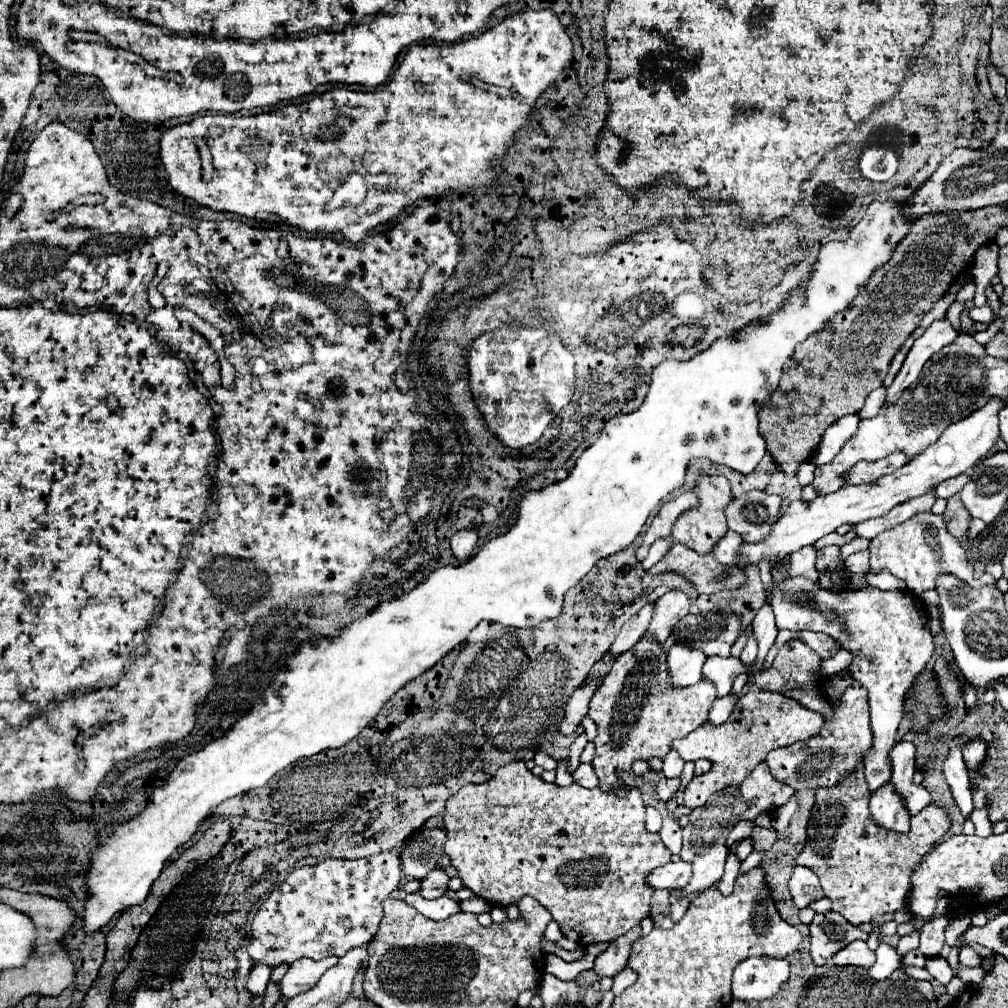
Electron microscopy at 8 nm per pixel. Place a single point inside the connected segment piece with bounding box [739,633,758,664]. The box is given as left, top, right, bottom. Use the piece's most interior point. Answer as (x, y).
(749, 653)

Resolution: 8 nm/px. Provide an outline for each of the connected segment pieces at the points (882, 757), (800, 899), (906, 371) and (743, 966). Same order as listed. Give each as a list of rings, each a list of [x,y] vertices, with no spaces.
[[[786,577],[784,581],[774,583],[770,595],[766,597],[766,603],[772,607],[776,615],[776,627],[788,629],[788,631],[820,631],[832,637],[842,649],[848,649],[852,653],[852,663],[846,667],[846,671],[852,675],[852,679],[860,681],[862,687],[868,689],[868,701],[870,701],[870,727],[872,727],[872,747],[864,757],[864,775],[870,793],[884,787],[892,777],[892,765],[888,759],[890,749],[896,743],[896,731],[904,715],[904,695],[910,689],[916,675],[920,675],[930,661],[934,653],[934,641],[930,633],[930,625],[926,619],[924,603],[918,595],[910,591],[882,591],[876,587],[864,587],[858,591],[828,591],[820,587],[818,583],[806,579],[806,577]]]
[[[794,867],[792,869],[788,889],[790,889],[792,901],[798,909],[808,907],[810,901],[816,901],[822,897],[822,887],[818,883],[818,877],[812,871],[808,871],[806,867]]]
[[[942,319],[942,321],[936,321],[934,325],[930,325],[926,329],[926,333],[916,339],[916,343],[912,345],[902,369],[898,371],[898,375],[894,377],[894,381],[886,387],[886,399],[884,399],[884,405],[894,405],[902,391],[906,391],[920,375],[924,363],[934,355],[938,353],[942,347],[946,347],[948,343],[952,343],[954,339],[958,337],[958,331],[952,329],[952,325]]]
[[[750,957],[734,969],[732,995],[746,1003],[760,1003],[772,999],[790,977],[790,965],[786,959],[774,957]]]

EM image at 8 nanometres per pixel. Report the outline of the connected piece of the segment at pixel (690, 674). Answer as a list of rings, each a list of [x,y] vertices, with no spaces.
[[[672,645],[668,651],[668,677],[674,689],[696,685],[702,677],[702,663],[706,661],[702,651],[690,651],[690,647]]]

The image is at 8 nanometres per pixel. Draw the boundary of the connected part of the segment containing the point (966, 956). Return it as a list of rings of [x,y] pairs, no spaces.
[[[964,945],[964,947],[962,947],[962,951],[960,951],[960,965],[978,967],[978,965],[980,965],[980,961],[982,961],[982,957],[980,957],[972,947],[968,947],[968,945]]]

